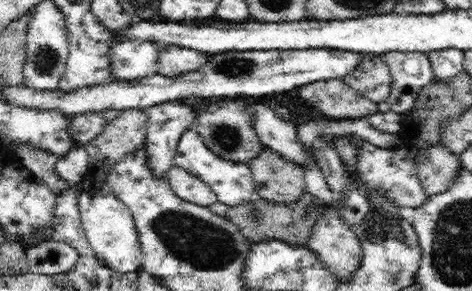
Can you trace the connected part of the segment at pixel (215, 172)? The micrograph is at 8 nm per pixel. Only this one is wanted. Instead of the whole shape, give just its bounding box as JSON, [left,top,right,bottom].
[175,128,260,207]

